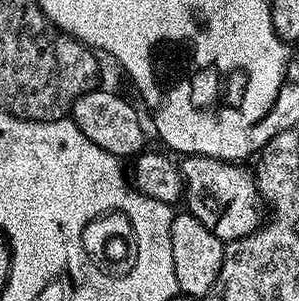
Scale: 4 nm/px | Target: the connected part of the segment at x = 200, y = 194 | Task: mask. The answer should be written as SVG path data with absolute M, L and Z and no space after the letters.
M189 155L179 163L186 214L197 217L197 221L201 221L201 225L205 225L205 229L223 240L224 244L253 233L265 219L264 196L259 193L254 174L243 167L246 166L204 155Z

